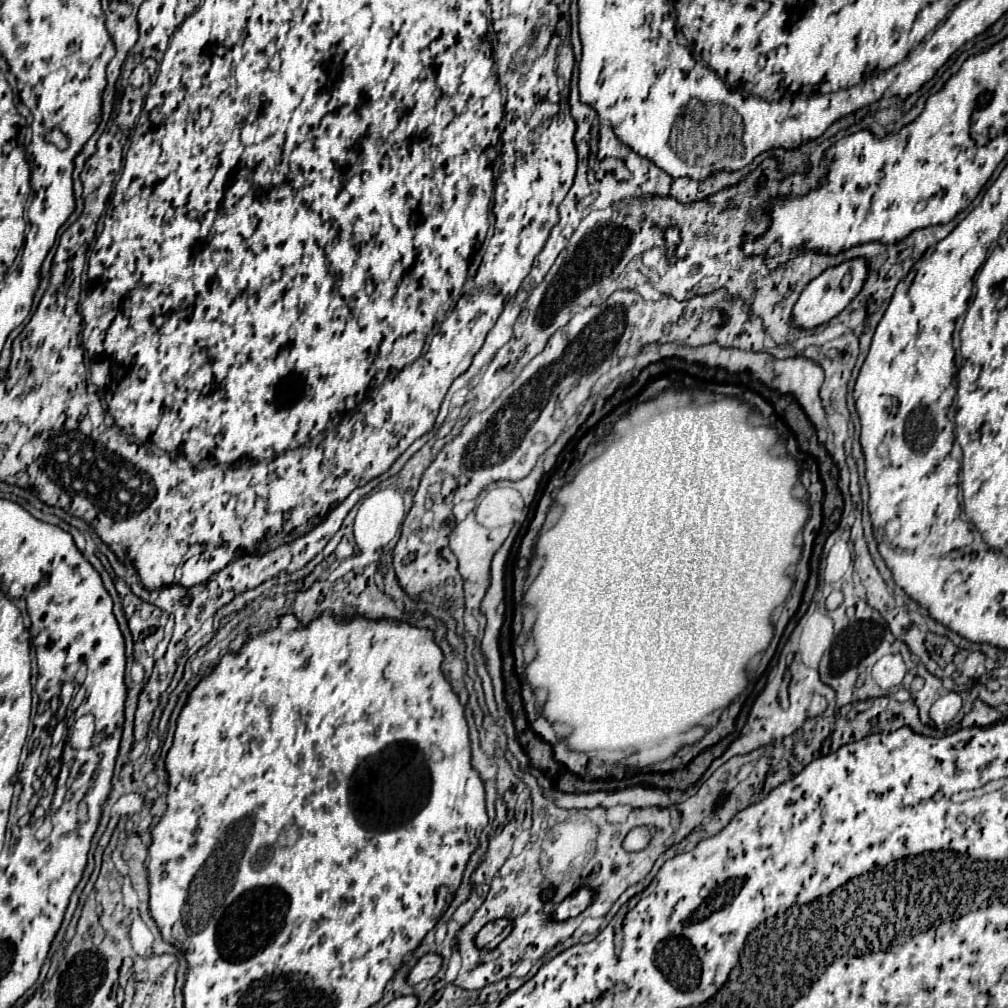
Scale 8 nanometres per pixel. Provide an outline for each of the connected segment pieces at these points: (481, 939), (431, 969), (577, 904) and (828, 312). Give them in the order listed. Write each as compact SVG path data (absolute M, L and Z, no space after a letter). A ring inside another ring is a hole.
M494 920L488 922L478 934L476 934L476 948L480 950L494 950L512 930L512 922L510 920Z
M434 952L424 954L424 956L416 962L416 966L410 970L410 974L408 974L408 984L410 984L410 986L416 986L416 984L422 982L422 980L430 980L432 976L436 976L436 972L440 970L440 966L442 966L442 958L440 958L438 954L434 954Z
M578 888L576 892L572 892L568 898L564 898L564 900L558 904L558 908L550 914L550 918L556 920L556 922L574 918L574 916L578 916L590 902L592 902L590 890L588 890L588 888Z
M850 260L850 262L844 262L844 264L836 266L836 268L830 268L828 272L822 272L816 280L812 280L804 288L804 292L800 294L798 302L794 304L794 310L792 310L792 324L794 324L794 328L810 330L810 328L828 324L860 292L866 274L868 274L868 266L864 264L864 260Z

